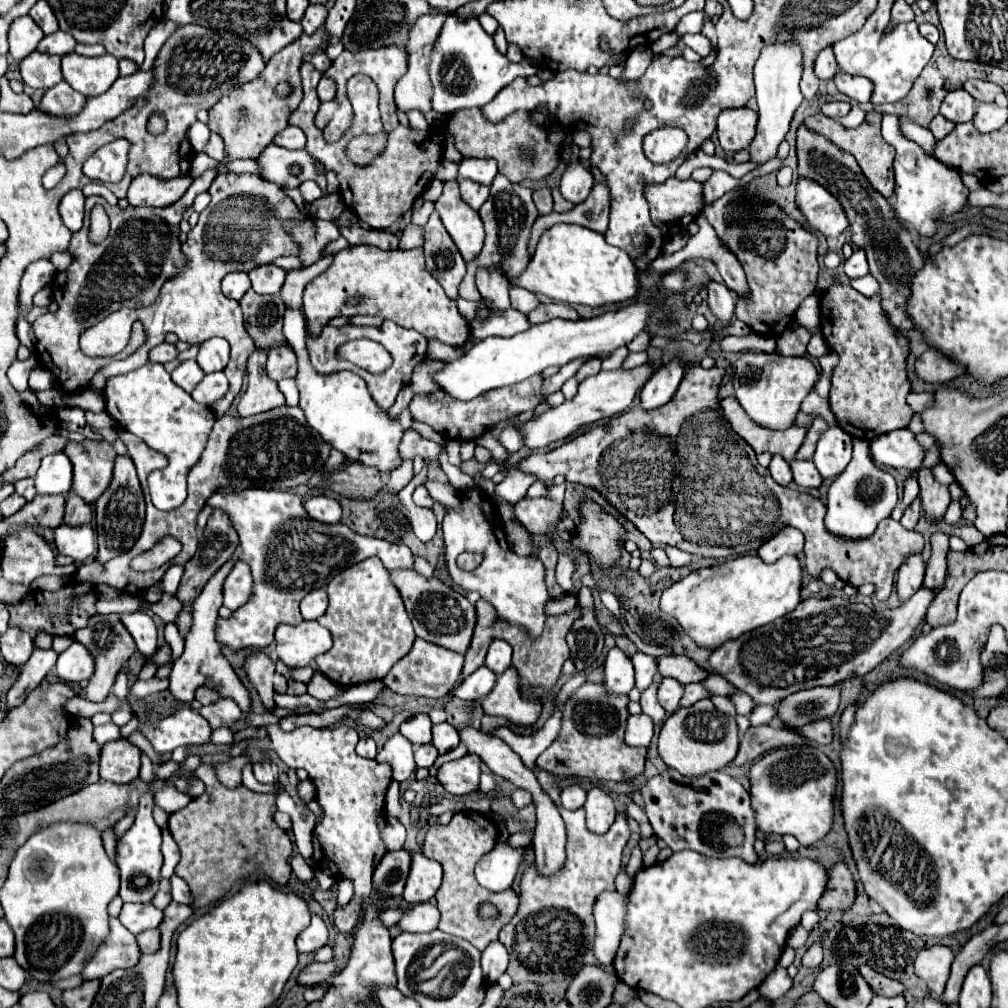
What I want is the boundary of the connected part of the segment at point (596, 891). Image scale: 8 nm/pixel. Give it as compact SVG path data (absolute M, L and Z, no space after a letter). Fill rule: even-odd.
M559 807L559 813L567 825L567 863L561 869L561 873L553 877L541 877L537 875L535 867L527 869L521 879L521 903L515 913L515 917L501 929L499 941L509 951L509 967L507 973L513 979L513 983L549 983L549 981L563 981L573 979L583 965L597 965L603 967L603 971L615 975L613 965L601 965L593 955L593 941L595 941L595 919L593 919L593 905L597 897L605 891L615 891L615 877L621 871L621 851L629 841L629 827L627 817L617 815L611 829L603 835L591 833L585 829L581 821L581 811L565 811Z

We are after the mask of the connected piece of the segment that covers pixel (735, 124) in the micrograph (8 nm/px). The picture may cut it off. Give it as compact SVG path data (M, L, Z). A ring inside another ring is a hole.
M739 107L739 109L725 109L717 117L717 139L719 145L727 153L735 153L741 149L747 149L749 143L755 137L755 125L757 125L757 113Z

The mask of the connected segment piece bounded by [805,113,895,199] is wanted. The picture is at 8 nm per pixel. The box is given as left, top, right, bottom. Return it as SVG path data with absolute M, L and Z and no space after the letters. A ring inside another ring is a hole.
M817 113L817 115L813 115L813 117L807 117L807 119L805 119L805 125L807 125L807 129L823 135L825 139L831 139L831 143L837 145L841 151L851 153L851 155L857 159L857 163L859 163L861 171L865 173L865 177L869 179L869 183L871 183L883 197L889 199L891 193L895 191L895 173L893 173L895 149L893 149L889 143L885 143L885 139L883 139L881 133L879 133L879 121L881 121L881 117L883 117L881 113L867 113L865 121L863 121L859 127L855 127L855 129L845 129L845 127L841 127L841 123L839 123L837 119L831 119L831 117L825 117L823 113Z

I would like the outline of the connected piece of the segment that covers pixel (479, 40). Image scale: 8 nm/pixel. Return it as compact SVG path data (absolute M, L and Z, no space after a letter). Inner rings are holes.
M449 15L431 53L429 75L435 89L431 103L435 111L445 115L463 107L483 107L515 77L531 77L535 73L537 65L527 61L527 57L521 63L511 63L505 55L501 55L493 45L493 37L483 31L475 17L459 21L455 15Z

